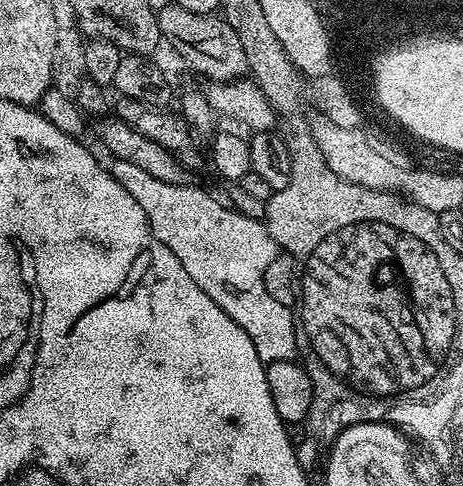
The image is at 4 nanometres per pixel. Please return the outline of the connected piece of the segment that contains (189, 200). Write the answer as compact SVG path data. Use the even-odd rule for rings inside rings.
M114 160L111 172L115 180L131 191L135 203L143 207L143 215L147 215L147 223L151 223L159 243L168 247L201 290L251 335L259 359L266 363L294 360L298 356L294 310L275 303L265 286L265 272L279 246L264 220L256 221L234 211L224 200L216 201L193 183L163 183L163 179L147 175L135 163Z

